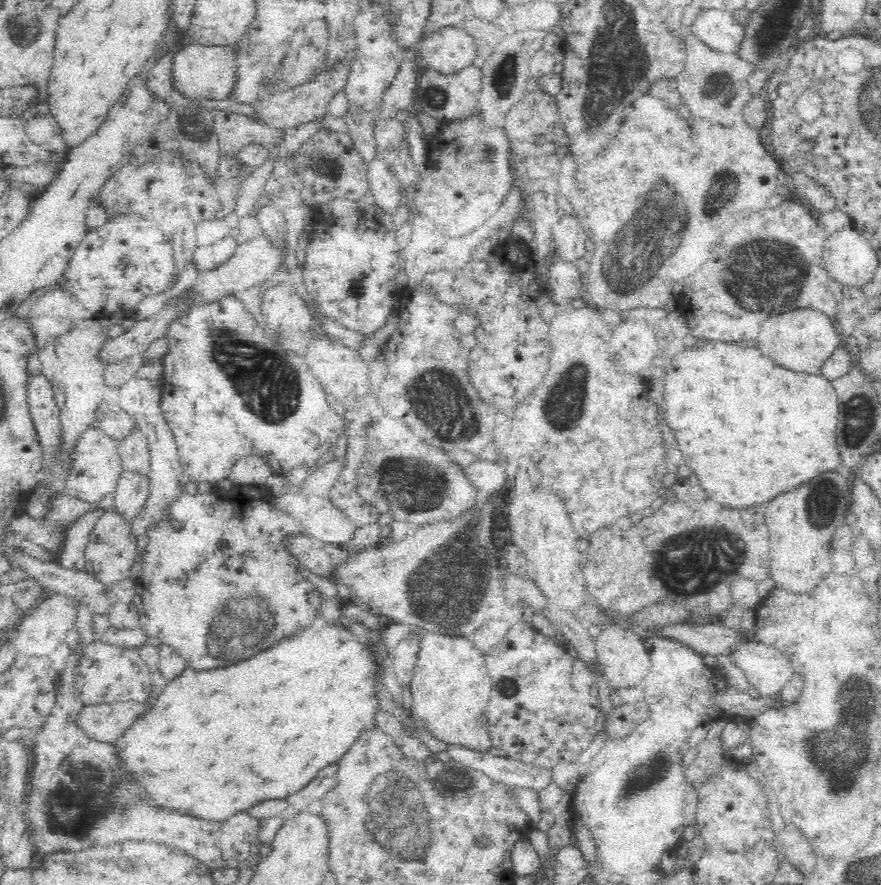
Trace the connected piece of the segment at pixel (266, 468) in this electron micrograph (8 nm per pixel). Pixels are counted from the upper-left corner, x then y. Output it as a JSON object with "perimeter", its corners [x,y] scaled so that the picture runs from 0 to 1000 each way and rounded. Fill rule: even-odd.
{"perimeter":[[[286,514],[272,518],[260,530],[257,547],[276,547],[280,549],[296,549],[303,547],[308,537],[311,536],[308,524],[300,516]]]}

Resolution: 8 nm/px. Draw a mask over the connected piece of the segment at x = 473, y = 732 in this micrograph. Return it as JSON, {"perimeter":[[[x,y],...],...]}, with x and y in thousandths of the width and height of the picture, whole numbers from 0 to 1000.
{"perimeter":[[[486,715],[472,737],[472,753],[465,766],[470,809],[482,818],[485,827],[509,841],[521,842],[552,853],[551,797],[553,764],[549,764],[549,732],[540,720],[509,721]]]}

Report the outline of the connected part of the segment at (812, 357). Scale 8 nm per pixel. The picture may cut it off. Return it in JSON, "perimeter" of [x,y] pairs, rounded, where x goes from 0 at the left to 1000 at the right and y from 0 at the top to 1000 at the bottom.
{"perimeter":[[[917,349],[894,353],[894,355],[869,362],[860,380],[852,384],[851,389],[856,386],[863,400],[867,400],[867,403],[879,408],[883,414],[897,419],[930,424],[933,410],[956,390],[948,365],[948,357],[938,359],[931,357],[931,354],[917,353]]]}

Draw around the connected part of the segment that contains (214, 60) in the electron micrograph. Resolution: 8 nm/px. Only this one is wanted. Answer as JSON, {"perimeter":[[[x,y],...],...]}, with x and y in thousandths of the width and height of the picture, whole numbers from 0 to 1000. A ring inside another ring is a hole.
{"perimeter":[[[203,47],[199,52],[199,60],[195,66],[195,93],[204,104],[211,108],[222,108],[230,113],[232,118],[240,123],[259,119],[268,95],[269,68],[267,54],[261,52],[211,52],[211,47]],[[204,52],[207,56],[202,56]]]}

